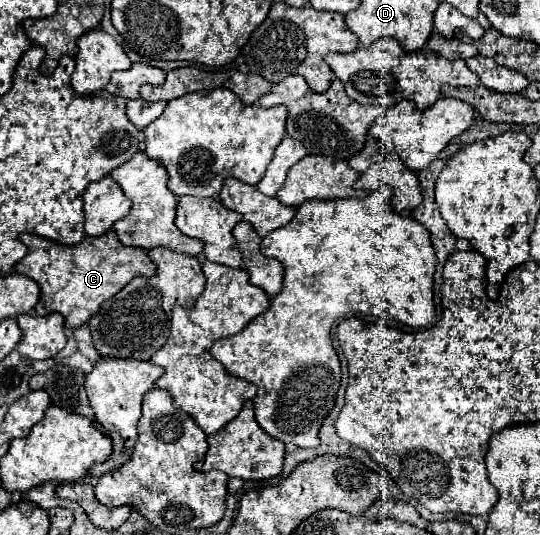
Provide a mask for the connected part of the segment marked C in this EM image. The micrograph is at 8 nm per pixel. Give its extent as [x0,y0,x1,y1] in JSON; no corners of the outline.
[16,231,156,327]

